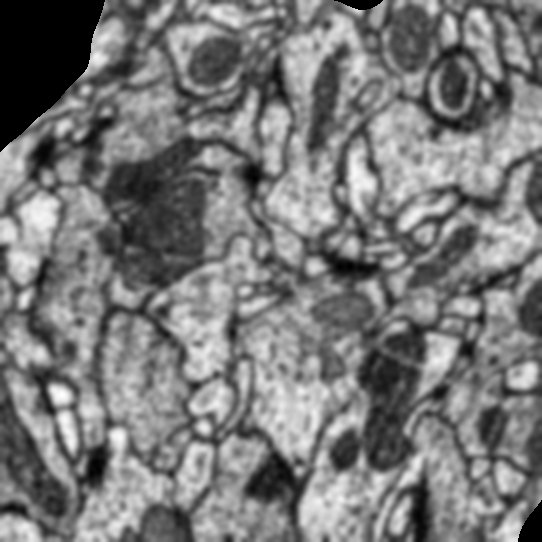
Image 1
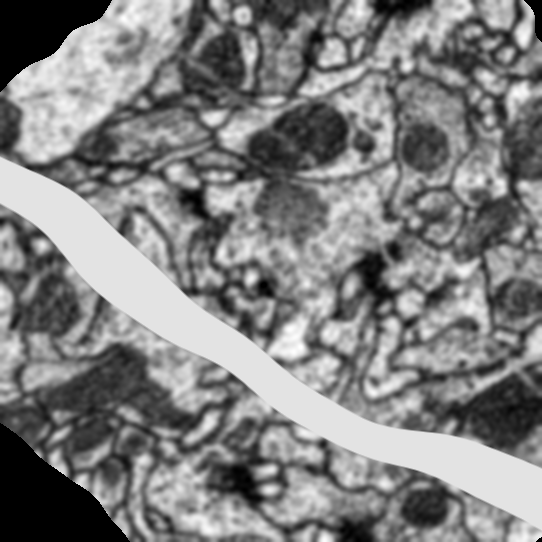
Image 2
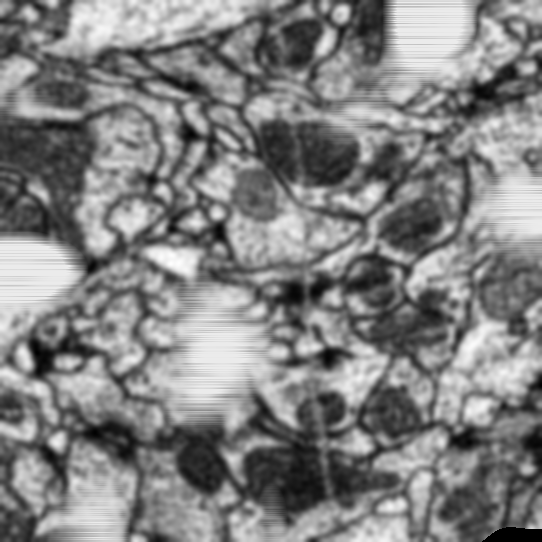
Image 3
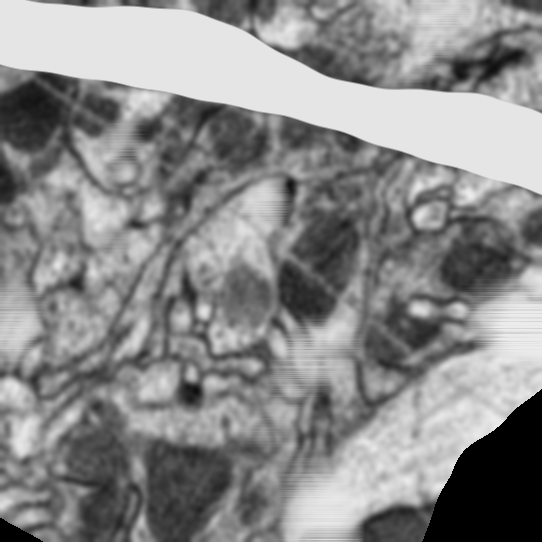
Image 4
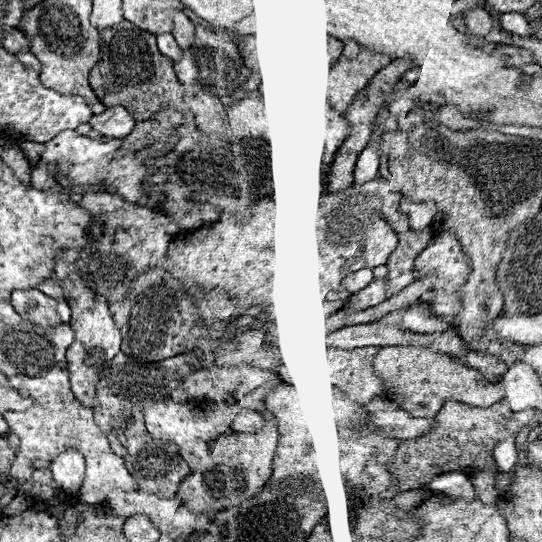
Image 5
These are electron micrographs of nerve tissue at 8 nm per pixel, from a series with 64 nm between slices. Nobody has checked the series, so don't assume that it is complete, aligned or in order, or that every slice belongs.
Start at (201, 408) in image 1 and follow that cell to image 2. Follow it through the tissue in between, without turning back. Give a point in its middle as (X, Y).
(316, 233)

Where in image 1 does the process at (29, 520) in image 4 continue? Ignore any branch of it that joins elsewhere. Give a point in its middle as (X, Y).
(450, 39)

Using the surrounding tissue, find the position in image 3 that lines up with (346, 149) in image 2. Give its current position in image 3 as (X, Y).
(336, 186)

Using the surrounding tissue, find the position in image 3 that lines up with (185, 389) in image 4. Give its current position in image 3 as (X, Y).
(145, 187)

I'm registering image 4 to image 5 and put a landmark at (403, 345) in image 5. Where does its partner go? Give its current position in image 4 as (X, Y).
(113, 324)

